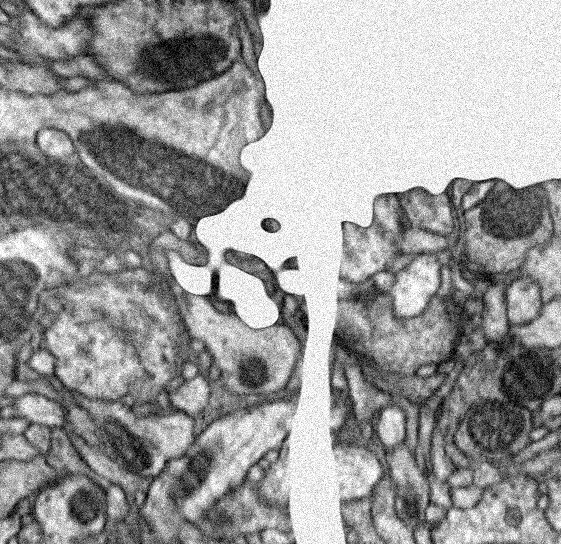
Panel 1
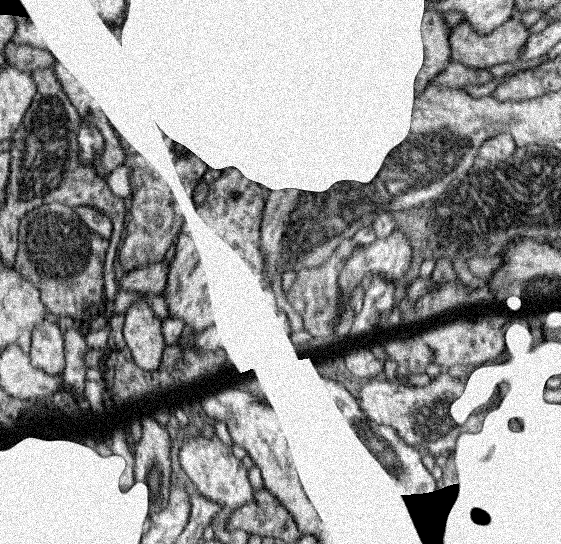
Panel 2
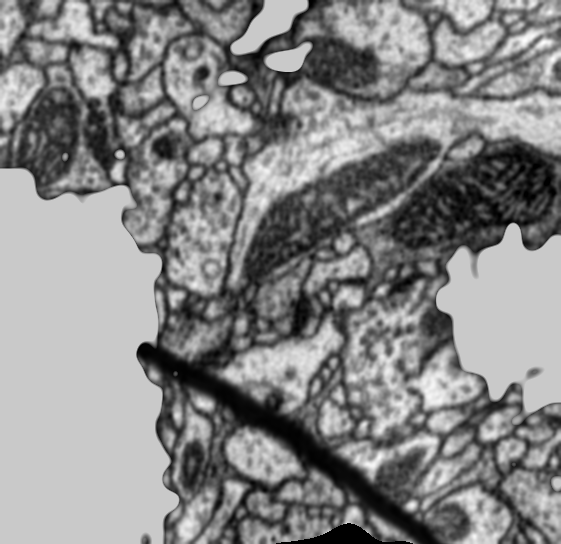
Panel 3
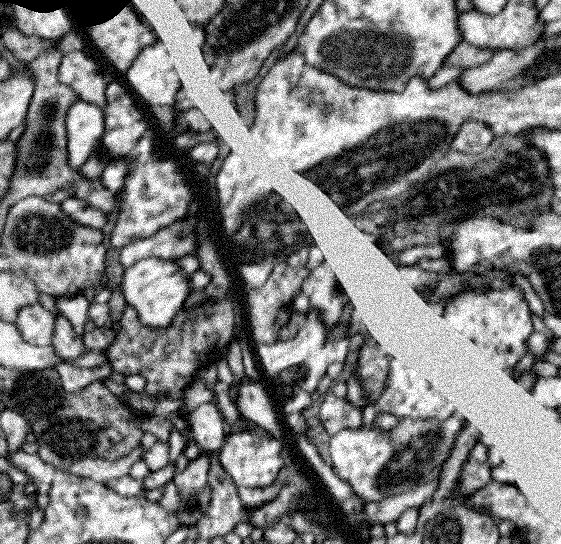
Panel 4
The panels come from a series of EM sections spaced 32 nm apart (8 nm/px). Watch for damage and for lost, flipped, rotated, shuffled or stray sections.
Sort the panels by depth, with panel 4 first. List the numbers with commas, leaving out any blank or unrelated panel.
4, 1, 2, 3

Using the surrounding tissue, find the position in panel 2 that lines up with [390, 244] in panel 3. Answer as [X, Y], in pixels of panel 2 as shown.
[429, 232]

